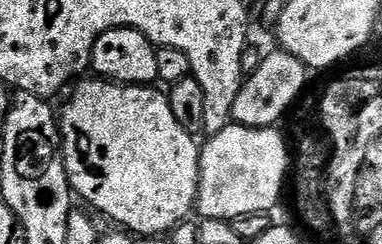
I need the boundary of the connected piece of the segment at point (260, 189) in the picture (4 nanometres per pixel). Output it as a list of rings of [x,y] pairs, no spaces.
[[[229,125],[226,129],[222,129],[222,133],[211,136],[203,144],[200,152],[200,188],[198,189],[198,197],[196,198],[195,210],[198,212],[200,219],[226,219],[234,220],[242,217],[242,213],[258,213],[259,211],[268,213],[273,209],[272,206],[280,199],[280,194],[285,194],[286,180],[290,175],[290,147],[284,144],[284,139],[279,135],[276,127],[241,127],[239,125]]]

